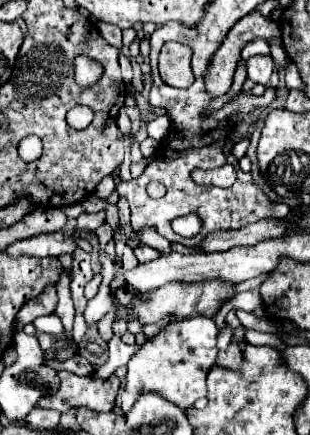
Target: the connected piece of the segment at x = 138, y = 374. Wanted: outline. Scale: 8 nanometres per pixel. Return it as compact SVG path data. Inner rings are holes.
M209 317L183 319L181 323L171 323L161 329L153 341L147 341L127 363L127 383L119 393L121 409L127 413L133 403L145 393L157 393L165 401L177 405L179 409L189 409L199 397L207 395L207 373L215 365L218 354L215 321Z

